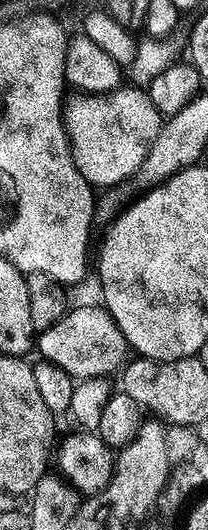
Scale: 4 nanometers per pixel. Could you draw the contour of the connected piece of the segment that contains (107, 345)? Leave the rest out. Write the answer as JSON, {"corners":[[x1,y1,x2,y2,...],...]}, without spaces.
{"corners":[[86,304,83,308,72,309,71,312,70,309,63,311,57,320,45,325,41,329,43,332,36,336,37,355,49,364,60,366,60,370,73,376,75,381,97,376,109,377,110,372,117,373,127,359,128,345,124,334,105,307,97,307]]}

